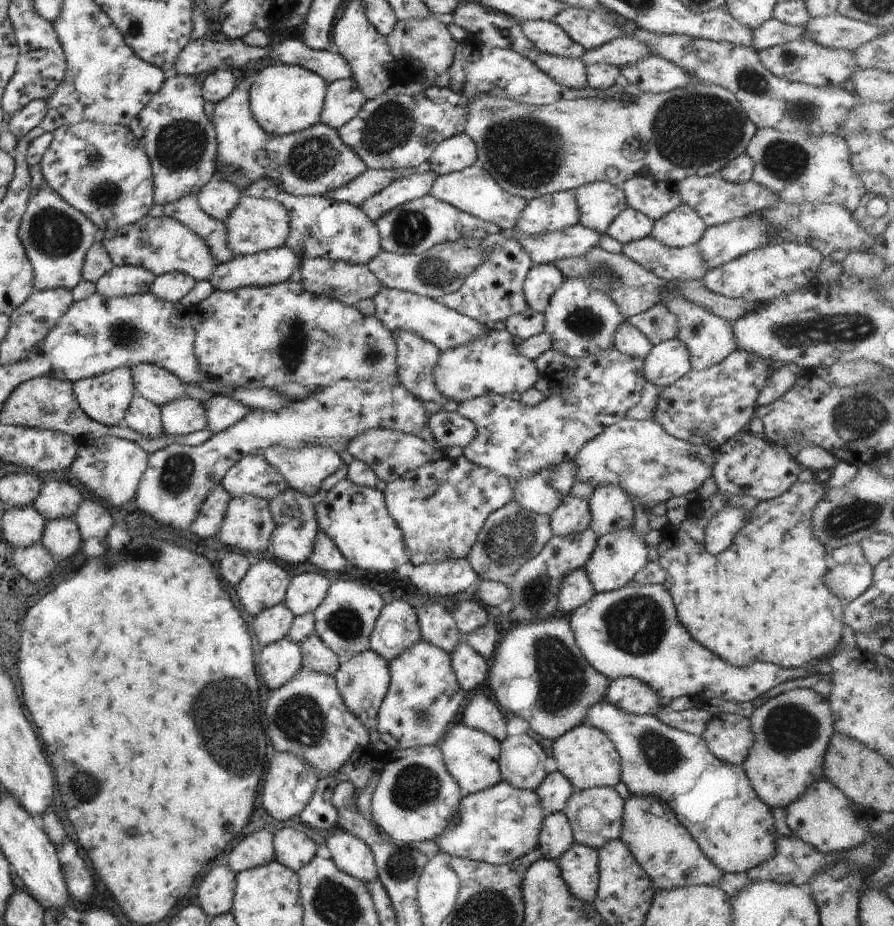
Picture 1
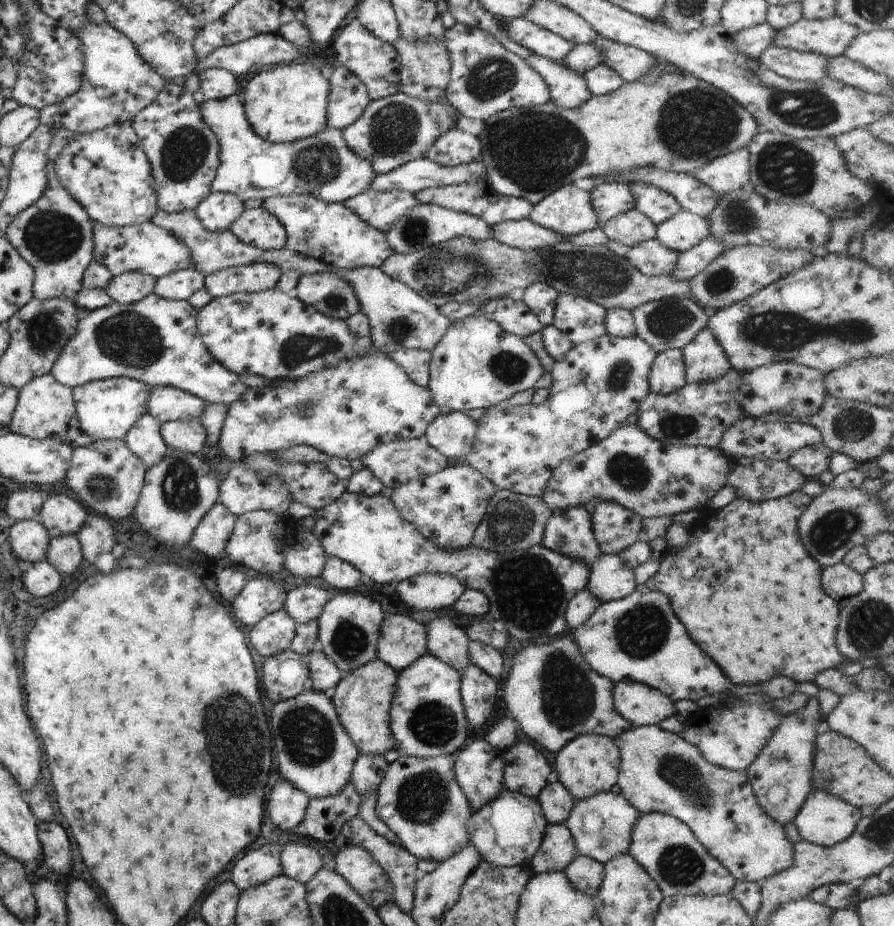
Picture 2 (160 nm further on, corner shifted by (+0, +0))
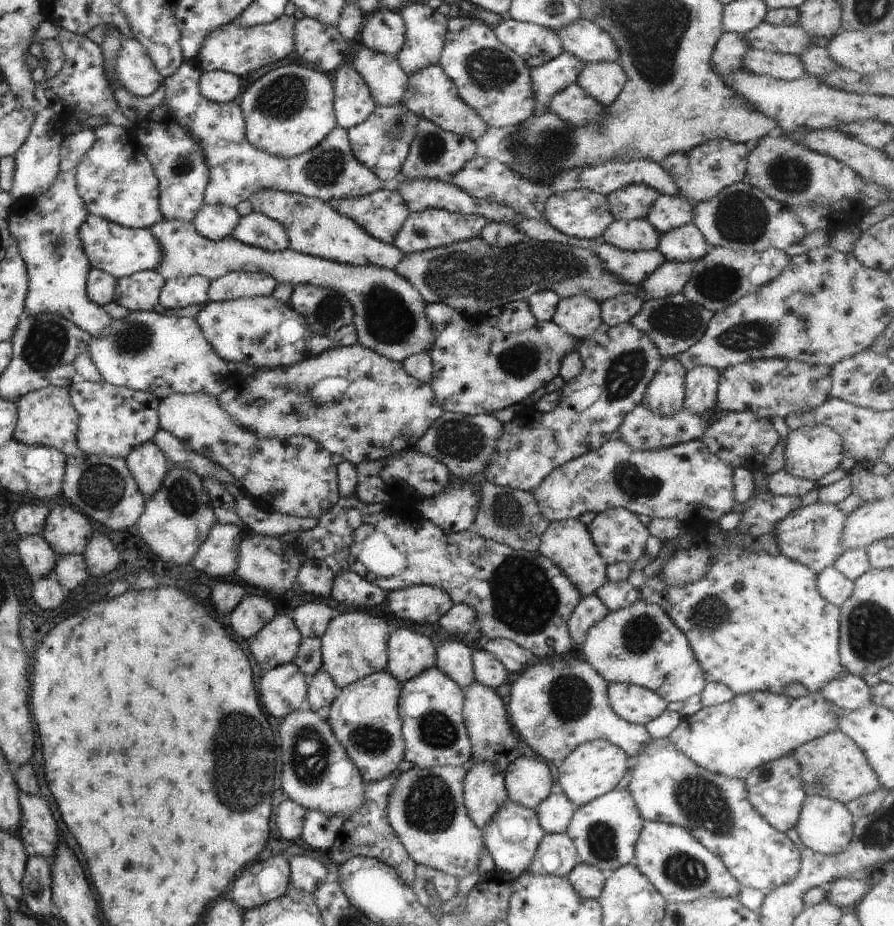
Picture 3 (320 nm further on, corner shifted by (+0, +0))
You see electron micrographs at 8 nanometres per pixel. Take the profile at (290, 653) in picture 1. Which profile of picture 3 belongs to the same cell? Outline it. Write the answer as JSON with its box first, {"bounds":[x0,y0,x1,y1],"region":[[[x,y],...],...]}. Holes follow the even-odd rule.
{"bounds":[259,663,307,720],"region":[[[292,663],[275,666],[263,672],[259,680],[259,698],[263,708],[275,720],[300,710],[306,696],[307,678]]]}

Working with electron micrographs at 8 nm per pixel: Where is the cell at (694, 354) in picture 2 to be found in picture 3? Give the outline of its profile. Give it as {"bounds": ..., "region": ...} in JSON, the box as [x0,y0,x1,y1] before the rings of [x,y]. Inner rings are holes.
{"bounds":[683,366,719,413],"region":[[[695,366],[684,377],[683,405],[689,412],[716,413],[716,391],[719,371],[709,366]]]}

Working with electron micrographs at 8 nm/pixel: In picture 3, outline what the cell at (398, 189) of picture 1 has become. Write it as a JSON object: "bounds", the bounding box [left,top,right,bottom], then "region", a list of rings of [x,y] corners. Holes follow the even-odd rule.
{"bounds":[329,189,409,244],"region":[[[386,189],[351,199],[329,200],[329,206],[353,220],[369,236],[392,244],[409,214],[401,194]]]}

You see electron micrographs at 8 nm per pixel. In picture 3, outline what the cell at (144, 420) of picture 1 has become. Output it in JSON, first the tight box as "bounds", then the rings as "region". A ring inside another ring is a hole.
{"bounds":[124,440,169,500],"region":[[[147,440],[131,448],[124,460],[141,496],[147,500],[147,496],[157,492],[161,478],[169,467],[163,452],[151,440]]]}

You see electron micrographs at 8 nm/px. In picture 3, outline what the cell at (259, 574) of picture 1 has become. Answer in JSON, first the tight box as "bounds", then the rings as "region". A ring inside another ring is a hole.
{"bounds":[227,594,276,640],"region":[[[249,594],[229,612],[227,622],[239,638],[248,640],[253,634],[257,634],[274,615],[276,610],[271,599]]]}

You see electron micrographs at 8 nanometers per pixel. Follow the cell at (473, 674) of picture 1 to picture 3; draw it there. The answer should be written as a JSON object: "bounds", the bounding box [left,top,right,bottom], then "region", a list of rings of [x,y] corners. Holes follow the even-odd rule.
{"bounds":[462,682,517,771],"region":[[[471,682],[462,692],[462,720],[470,743],[470,759],[474,762],[489,762],[504,771],[517,755],[517,745],[511,740],[512,729],[508,725],[505,707],[497,694],[491,688]]]}

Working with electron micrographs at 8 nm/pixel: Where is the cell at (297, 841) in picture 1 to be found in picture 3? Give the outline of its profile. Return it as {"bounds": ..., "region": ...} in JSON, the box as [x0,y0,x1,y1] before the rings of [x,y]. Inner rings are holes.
{"bounds":[288,856,326,894],"region":[[[293,856],[288,861],[290,884],[297,890],[314,894],[316,888],[325,882],[326,869],[311,856]]]}

